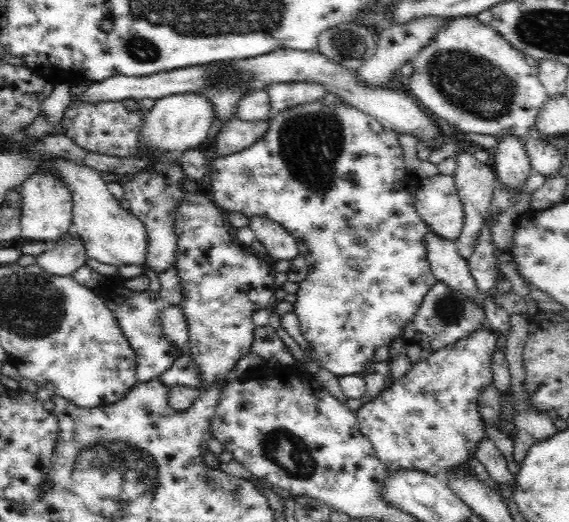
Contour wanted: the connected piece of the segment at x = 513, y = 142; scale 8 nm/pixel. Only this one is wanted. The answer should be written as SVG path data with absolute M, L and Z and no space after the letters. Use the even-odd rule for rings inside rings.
M498 135L498 143L494 145L492 149L493 154L490 158L494 159L494 169L496 169L496 177L499 183L503 183L507 189L514 191L516 187L519 189L524 189L524 183L528 179L529 173L532 171L531 163L529 162L529 157L526 153L526 148L524 147L523 138L517 135Z

